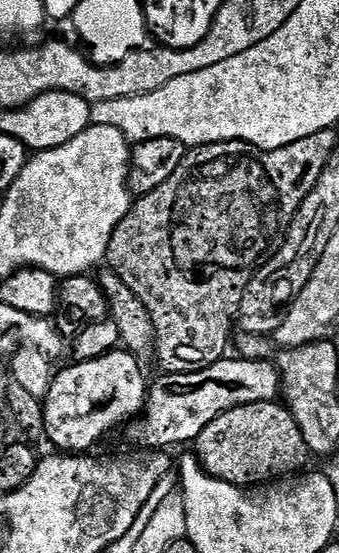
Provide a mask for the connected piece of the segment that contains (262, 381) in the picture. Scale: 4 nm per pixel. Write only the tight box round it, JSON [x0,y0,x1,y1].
[129,358,282,450]

